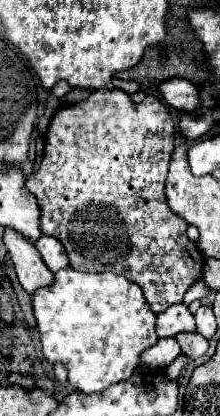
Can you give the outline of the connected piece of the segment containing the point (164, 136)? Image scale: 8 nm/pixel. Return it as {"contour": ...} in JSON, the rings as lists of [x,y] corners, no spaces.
{"contour":[[[94,90],[86,100],[76,102],[76,104],[66,106],[56,112],[56,116],[52,118],[48,132],[46,132],[46,148],[44,148],[42,164],[26,180],[26,188],[36,196],[38,206],[40,206],[40,230],[42,230],[42,234],[54,236],[64,244],[68,260],[70,260],[70,268],[80,270],[80,272],[116,272],[116,274],[126,276],[128,280],[136,282],[144,290],[144,296],[154,314],[160,314],[168,306],[182,302],[186,290],[196,280],[202,278],[202,266],[204,266],[204,256],[200,254],[196,244],[192,244],[186,236],[186,226],[188,226],[186,220],[176,216],[166,204],[164,182],[166,182],[166,172],[168,172],[168,162],[170,162],[172,150],[174,150],[174,120],[170,116],[168,106],[162,100],[158,100],[156,96],[146,96],[140,104],[134,104],[130,100],[130,96],[122,90]]]}

